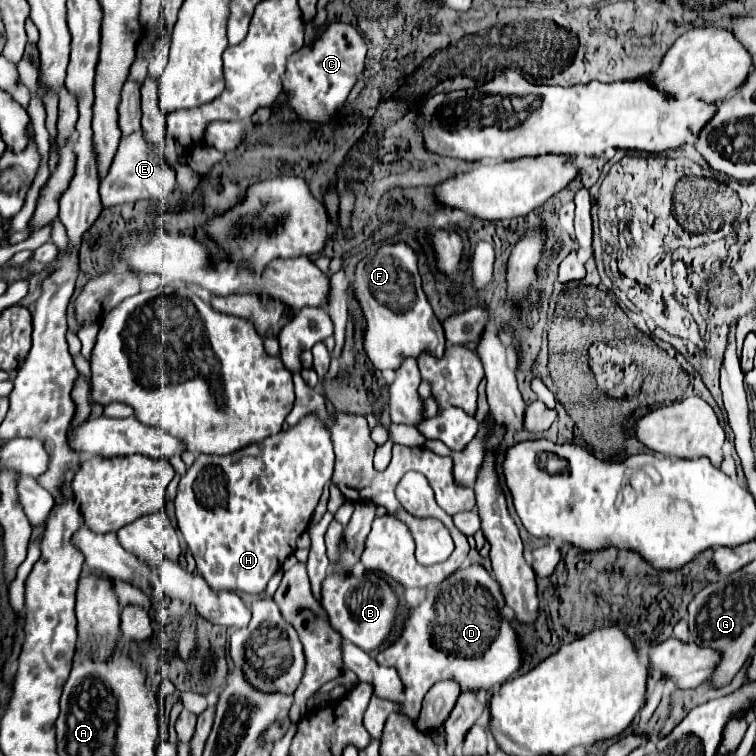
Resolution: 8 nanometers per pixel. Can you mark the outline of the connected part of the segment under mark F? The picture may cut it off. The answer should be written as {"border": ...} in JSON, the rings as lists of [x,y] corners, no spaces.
{"border":[[[404,242],[380,246],[374,254],[356,266],[356,298],[362,306],[366,338],[364,348],[378,370],[398,370],[406,358],[418,360],[422,354],[442,358],[446,354],[446,336],[442,322],[434,316],[418,274],[418,258]]]}

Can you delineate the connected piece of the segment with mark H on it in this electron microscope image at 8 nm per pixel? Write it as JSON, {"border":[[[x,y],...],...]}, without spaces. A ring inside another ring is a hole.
{"border":[[[304,416],[296,426],[282,430],[258,444],[248,444],[230,456],[200,454],[178,484],[174,500],[178,528],[192,550],[196,570],[216,590],[262,594],[272,574],[294,554],[296,540],[308,528],[324,484],[334,468],[334,448],[328,424],[318,416]]]}

